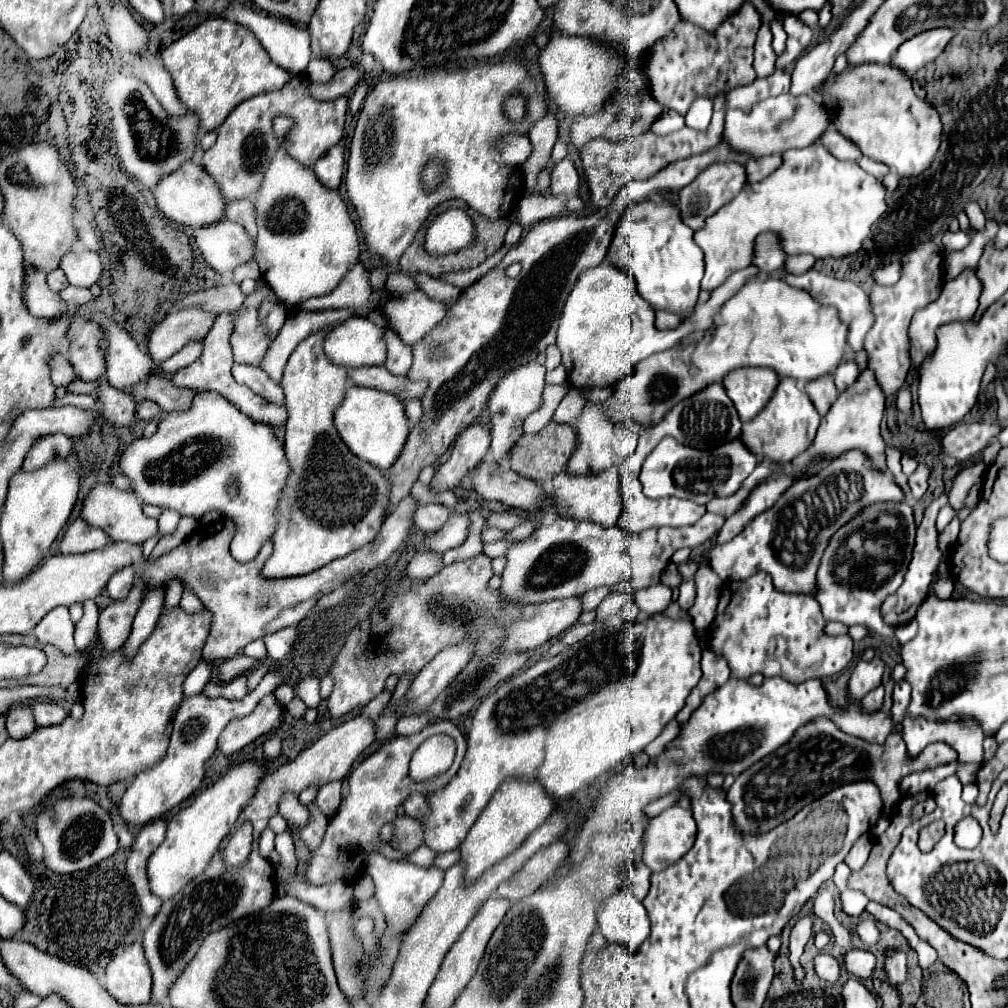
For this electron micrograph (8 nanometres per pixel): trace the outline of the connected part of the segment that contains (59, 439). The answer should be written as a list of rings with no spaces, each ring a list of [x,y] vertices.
[[[50,434],[42,436],[34,442],[30,452],[24,458],[24,470],[42,468],[48,460],[56,456],[70,456],[72,454],[72,440],[64,434]]]

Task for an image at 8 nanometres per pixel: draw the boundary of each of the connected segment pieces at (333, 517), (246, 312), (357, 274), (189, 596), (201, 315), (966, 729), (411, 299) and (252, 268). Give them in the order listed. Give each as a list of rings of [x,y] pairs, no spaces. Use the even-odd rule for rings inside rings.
[[[334,324],[322,328],[320,332],[312,332],[308,338],[304,338],[296,350],[290,354],[282,388],[286,396],[286,408],[288,408],[288,422],[286,422],[286,458],[290,462],[290,474],[286,478],[286,486],[282,488],[282,496],[276,508],[278,526],[272,534],[274,552],[266,560],[262,568],[262,576],[268,580],[278,578],[294,578],[294,576],[306,576],[314,570],[320,570],[322,566],[330,564],[336,558],[342,558],[356,548],[368,544],[374,540],[376,532],[382,526],[384,512],[388,506],[388,478],[374,468],[372,464],[356,458],[348,446],[338,436],[332,416],[340,400],[346,392],[346,368],[342,364],[334,364],[324,354],[324,338],[332,330]]]
[[[276,304],[268,318],[260,324],[256,308],[244,308],[236,320],[230,336],[234,350],[234,362],[258,366],[268,350],[268,344],[276,338],[278,328],[284,324],[284,308]]]
[[[358,260],[346,276],[340,280],[340,284],[318,298],[306,300],[304,310],[330,310],[330,308],[362,308],[366,306],[368,296],[372,294],[370,276],[366,266]]]
[[[184,584],[184,592],[182,592],[182,600],[180,600],[180,606],[186,610],[186,612],[190,612],[190,614],[194,614],[194,612],[200,612],[204,606],[202,606],[202,602],[196,598],[196,594]]]
[[[198,308],[170,312],[148,334],[146,350],[152,356],[154,364],[162,364],[164,360],[168,360],[186,342],[204,338],[212,326],[212,320],[214,314],[208,314]]]
[[[908,712],[900,722],[908,750],[922,750],[928,744],[944,742],[952,746],[960,762],[982,762],[982,728],[974,718],[950,716],[948,720],[912,718]]]
[[[422,290],[402,298],[386,298],[382,312],[390,328],[408,346],[422,340],[446,316],[444,304],[430,300]]]
[[[250,261],[237,267],[233,274],[234,282],[240,284],[245,279],[258,280],[261,277],[258,264],[255,261]]]

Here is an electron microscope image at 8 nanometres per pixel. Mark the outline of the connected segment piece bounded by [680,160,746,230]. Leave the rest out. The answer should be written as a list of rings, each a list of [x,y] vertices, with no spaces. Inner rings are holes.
[[[728,160],[728,162],[710,164],[688,186],[684,186],[680,190],[680,212],[682,212],[684,224],[688,224],[692,230],[702,228],[704,220],[708,216],[712,216],[712,212],[716,212],[716,208],[728,204],[728,200],[738,196],[742,192],[744,184],[746,184],[746,170],[740,162]]]

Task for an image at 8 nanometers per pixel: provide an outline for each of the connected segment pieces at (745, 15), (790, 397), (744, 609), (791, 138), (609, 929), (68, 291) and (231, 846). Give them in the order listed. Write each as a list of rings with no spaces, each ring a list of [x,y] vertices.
[[[742,4],[738,8],[738,12],[734,16],[730,16],[724,24],[720,24],[714,32],[708,32],[696,24],[688,24],[682,20],[678,24],[678,28],[674,28],[664,40],[658,40],[646,52],[646,58],[644,58],[646,62],[642,66],[642,74],[648,82],[650,96],[664,108],[676,110],[678,114],[686,114],[692,100],[706,92],[730,92],[732,88],[752,84],[756,80],[752,60],[754,60],[754,42],[756,42],[758,28],[760,28],[760,14],[754,10],[752,4]]]
[[[778,378],[778,386],[766,408],[750,422],[742,426],[742,440],[760,460],[770,462],[790,462],[800,456],[814,440],[820,424],[820,414],[810,402],[808,394],[792,378]]]
[[[764,572],[744,582],[730,582],[726,588],[730,598],[724,610],[716,610],[708,648],[728,662],[730,678],[746,680],[760,672],[764,678],[780,676],[792,684],[802,684],[810,678],[834,676],[852,660],[852,638],[824,632],[826,620],[812,596],[780,594]]]
[[[782,94],[778,98],[768,98],[756,104],[752,110],[728,110],[722,140],[738,154],[748,158],[764,158],[770,154],[784,154],[792,148],[806,148],[822,136],[830,126],[832,114],[822,106],[818,94],[810,96],[790,96]]]
[[[622,884],[618,892],[602,900],[598,926],[606,942],[620,942],[628,950],[636,950],[650,932],[646,910],[628,884]]]
[[[66,286],[66,288],[60,291],[60,298],[62,298],[66,304],[82,306],[82,304],[88,304],[88,302],[92,300],[92,294],[90,294],[90,290],[84,290],[84,288]]]
[[[244,822],[232,832],[224,848],[224,864],[228,868],[240,868],[244,860],[248,860],[250,850],[252,850],[252,824]]]

